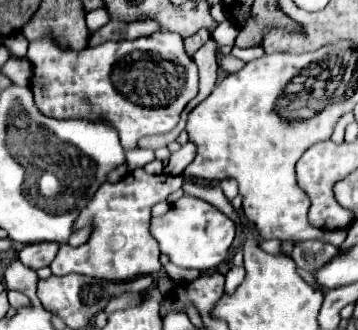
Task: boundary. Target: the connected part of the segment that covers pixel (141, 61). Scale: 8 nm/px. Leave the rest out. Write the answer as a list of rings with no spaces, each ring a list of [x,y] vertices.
[[[112,20],[80,52],[64,50],[50,38],[36,40],[30,42],[28,60],[34,66],[32,92],[42,114],[58,120],[108,120],[118,130],[124,150],[130,150],[142,136],[166,134],[178,124],[180,112],[198,94],[198,68],[186,54],[180,36],[154,32],[146,38],[122,40],[124,30],[126,22]]]

